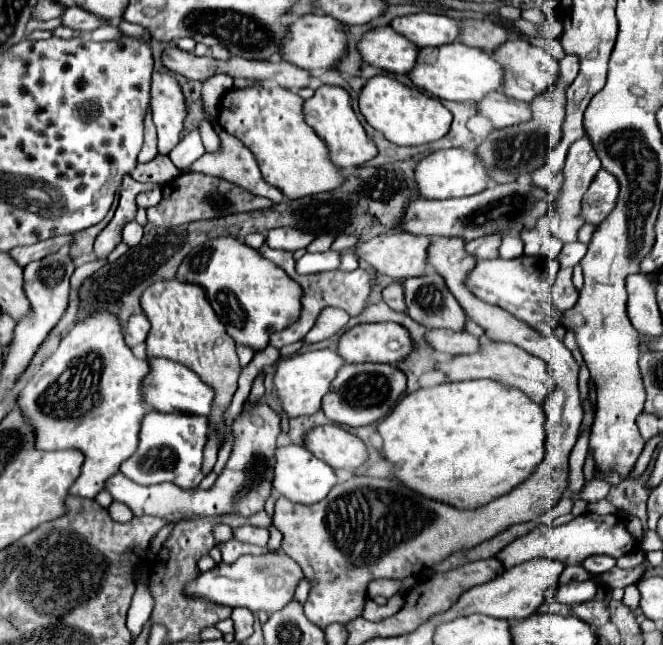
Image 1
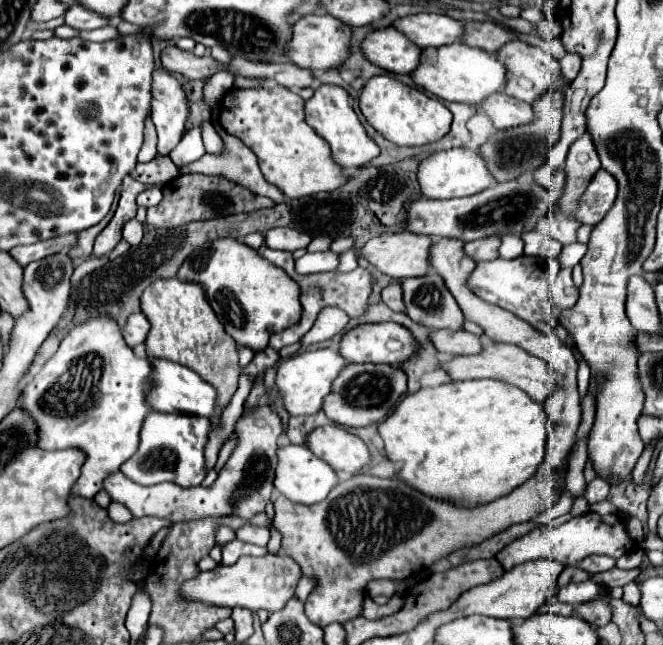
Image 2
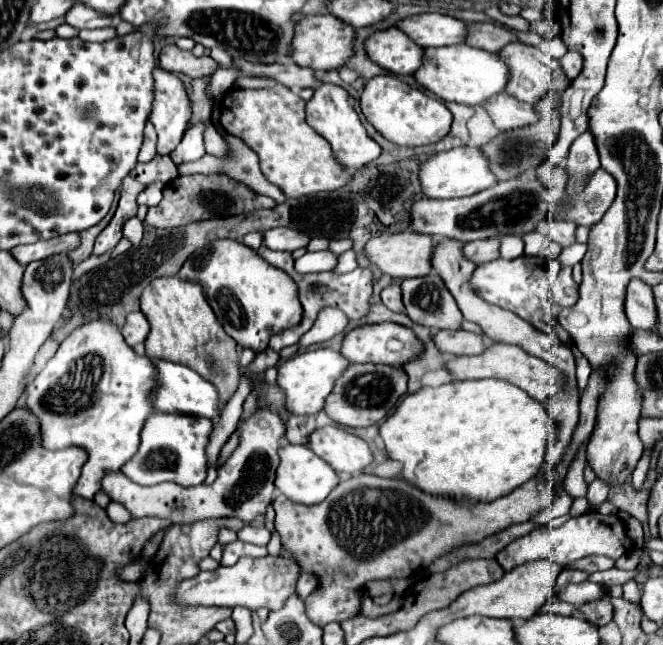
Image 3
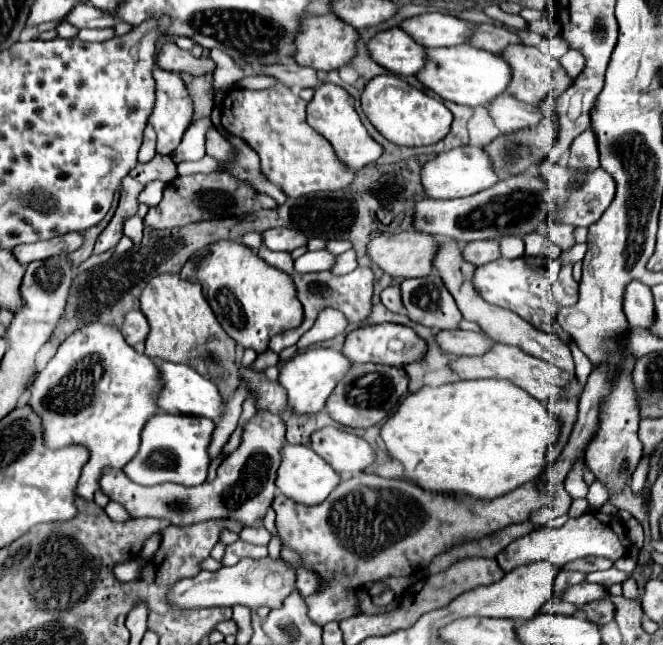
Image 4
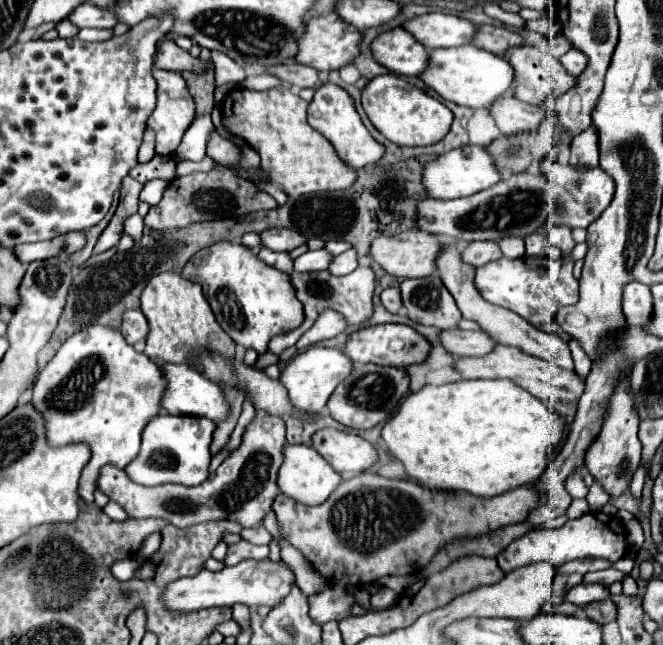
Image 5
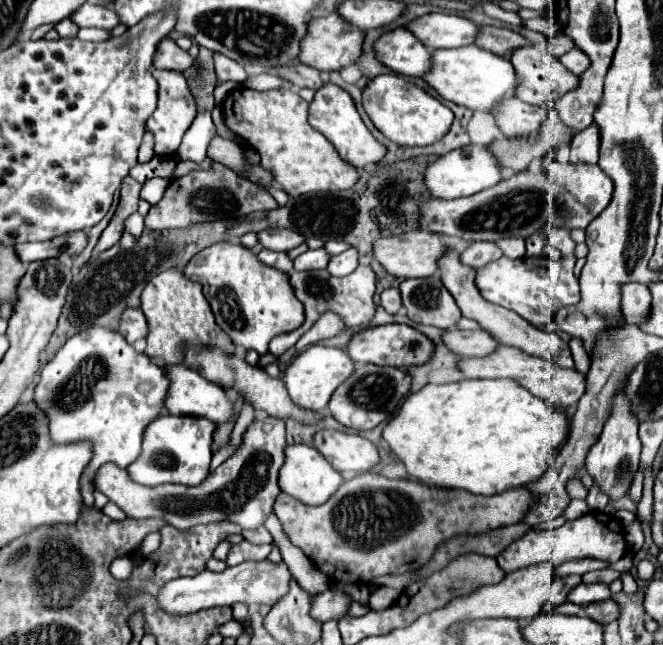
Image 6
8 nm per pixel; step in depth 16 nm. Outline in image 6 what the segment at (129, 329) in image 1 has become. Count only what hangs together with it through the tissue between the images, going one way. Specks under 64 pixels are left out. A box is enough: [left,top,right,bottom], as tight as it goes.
[118,308,148,344]

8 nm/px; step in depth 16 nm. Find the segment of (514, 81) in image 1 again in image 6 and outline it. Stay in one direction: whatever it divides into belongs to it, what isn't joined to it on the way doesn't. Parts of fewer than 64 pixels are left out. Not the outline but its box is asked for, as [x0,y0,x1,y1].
[510,46,580,106]

